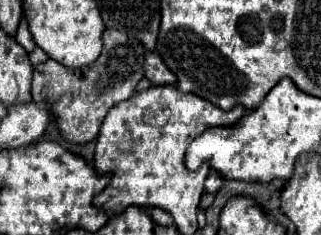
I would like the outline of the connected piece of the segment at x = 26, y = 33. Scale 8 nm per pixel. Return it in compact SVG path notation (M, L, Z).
M22 17L20 25L18 25L16 41L18 41L18 43L20 43L28 53L36 47L36 43L34 43L34 39L32 39L32 35L30 35L30 29L28 29L28 21L26 21L26 17Z

